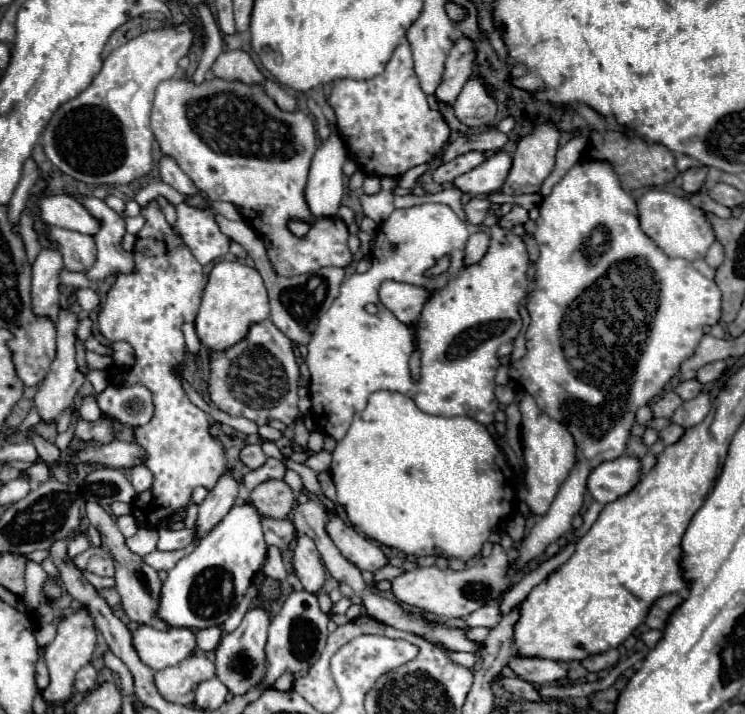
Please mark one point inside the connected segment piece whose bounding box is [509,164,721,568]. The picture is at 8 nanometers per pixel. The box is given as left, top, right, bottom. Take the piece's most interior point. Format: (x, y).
(612, 316)

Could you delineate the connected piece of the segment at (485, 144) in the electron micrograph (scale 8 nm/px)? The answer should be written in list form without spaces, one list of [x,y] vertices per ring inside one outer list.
[[[497,128],[469,134],[469,136],[459,136],[455,142],[447,144],[447,148],[443,152],[443,160],[449,162],[449,160],[453,160],[465,152],[471,152],[471,150],[479,150],[479,152],[491,152],[493,150],[493,152],[497,152],[505,146],[507,140],[509,140],[509,136],[499,132]]]

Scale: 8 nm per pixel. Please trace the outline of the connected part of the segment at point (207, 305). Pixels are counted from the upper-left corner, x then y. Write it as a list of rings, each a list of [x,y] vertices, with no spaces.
[[[239,260],[217,262],[209,274],[195,320],[199,340],[211,350],[225,350],[243,340],[251,324],[263,322],[265,318],[269,318],[269,298],[259,272]]]

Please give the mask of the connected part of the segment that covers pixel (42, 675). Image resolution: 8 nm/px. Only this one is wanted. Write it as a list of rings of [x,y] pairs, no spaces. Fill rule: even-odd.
[[[39,650],[39,662],[37,662],[37,686],[43,690],[43,688],[47,688],[47,684],[49,684],[49,672],[47,672],[47,666],[45,666],[45,662],[43,662],[43,654],[41,654],[41,650]]]

